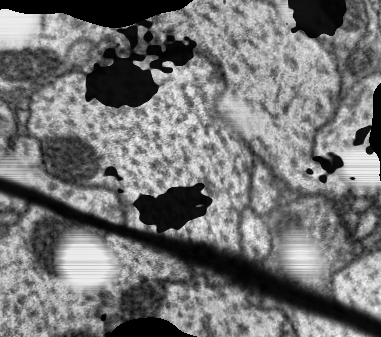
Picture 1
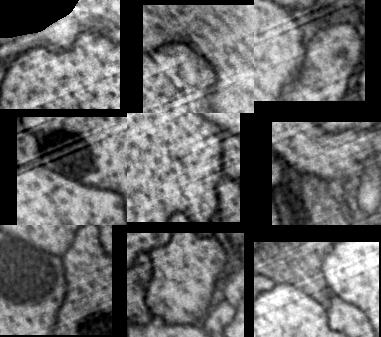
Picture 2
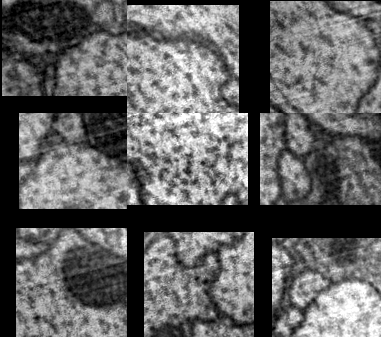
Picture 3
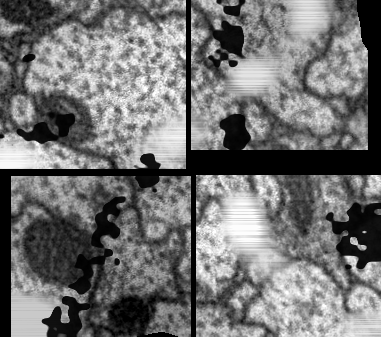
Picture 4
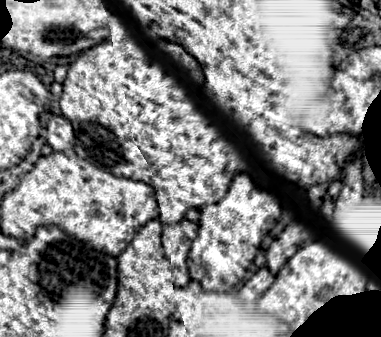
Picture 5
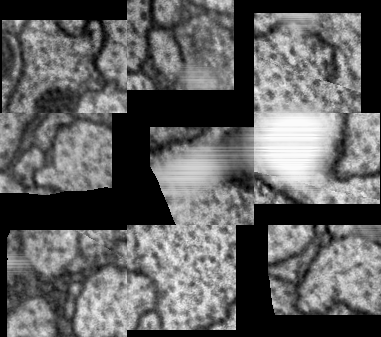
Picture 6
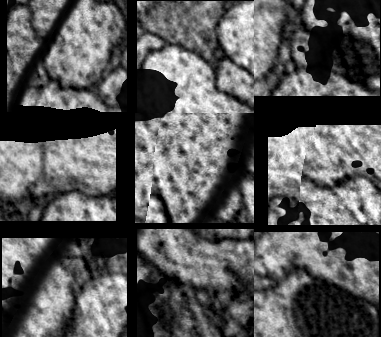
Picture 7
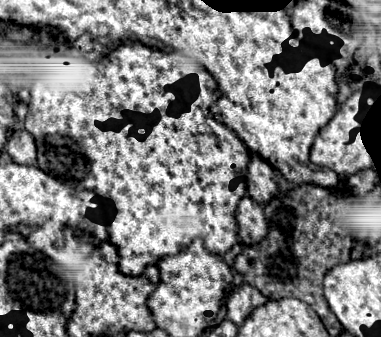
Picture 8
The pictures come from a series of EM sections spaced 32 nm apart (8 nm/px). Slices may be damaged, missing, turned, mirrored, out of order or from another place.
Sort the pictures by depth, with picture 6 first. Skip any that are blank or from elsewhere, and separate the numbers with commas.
6, 7, 2, 5, 4, 1, 3, 8

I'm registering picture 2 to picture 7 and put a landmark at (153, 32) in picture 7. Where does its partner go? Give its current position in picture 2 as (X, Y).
(263, 273)

